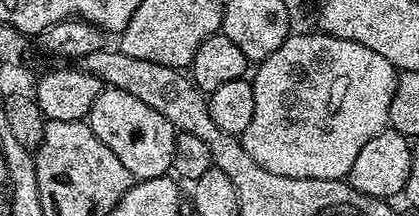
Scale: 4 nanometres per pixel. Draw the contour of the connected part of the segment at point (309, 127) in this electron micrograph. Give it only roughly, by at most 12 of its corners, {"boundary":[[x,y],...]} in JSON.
{"boundary":[[286,38],[240,135],[272,175],[349,178],[399,70],[358,41]]}

